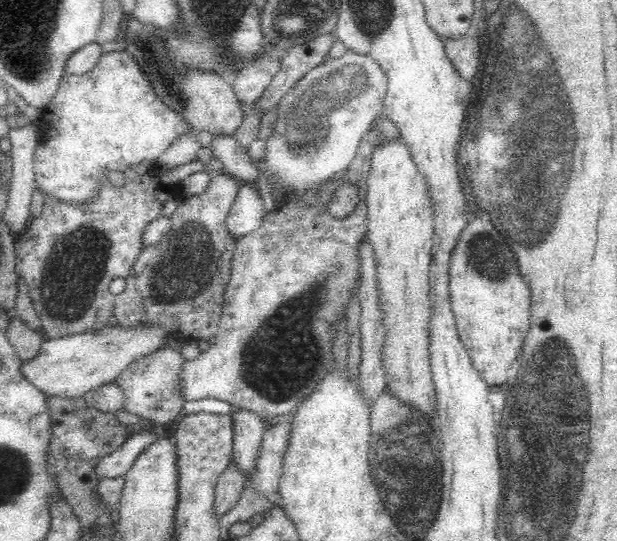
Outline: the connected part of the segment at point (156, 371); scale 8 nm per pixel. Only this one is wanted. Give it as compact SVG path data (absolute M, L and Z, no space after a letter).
M166 346L139 363L131 363L131 367L127 367L127 370L123 371L114 381L115 385L123 390L121 409L137 415L142 421L149 421L146 427L164 429L171 421L180 417L179 413L186 402L186 387L182 386L183 369L186 363L180 352Z

